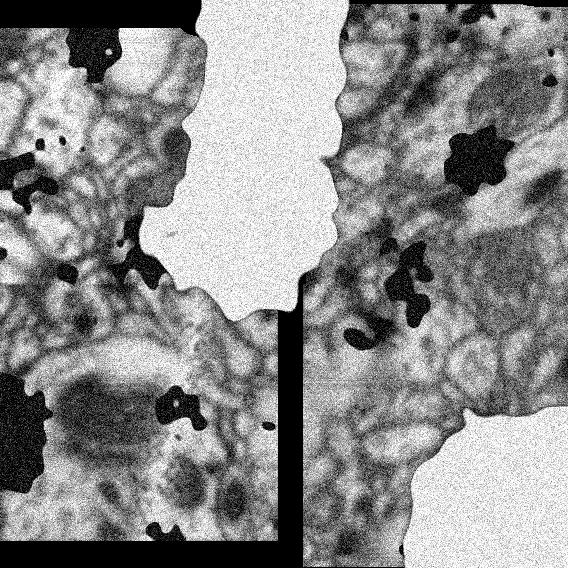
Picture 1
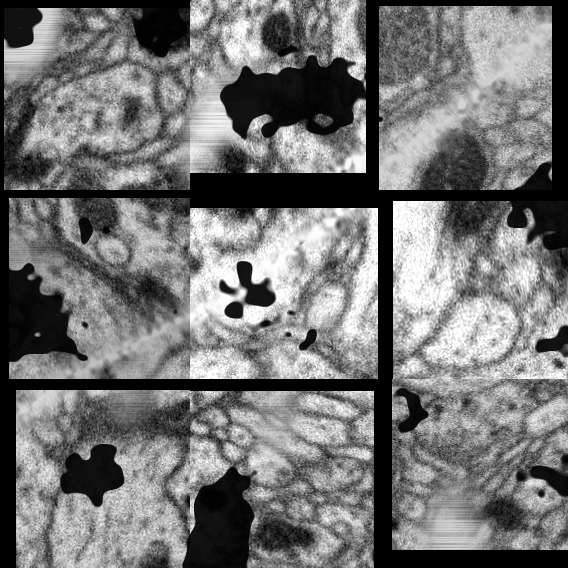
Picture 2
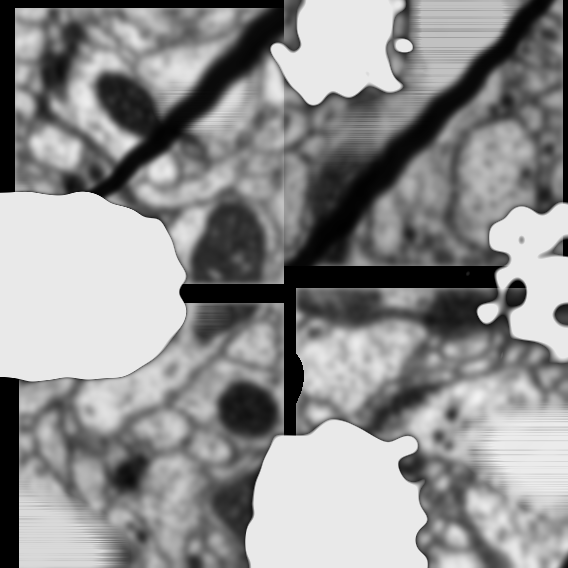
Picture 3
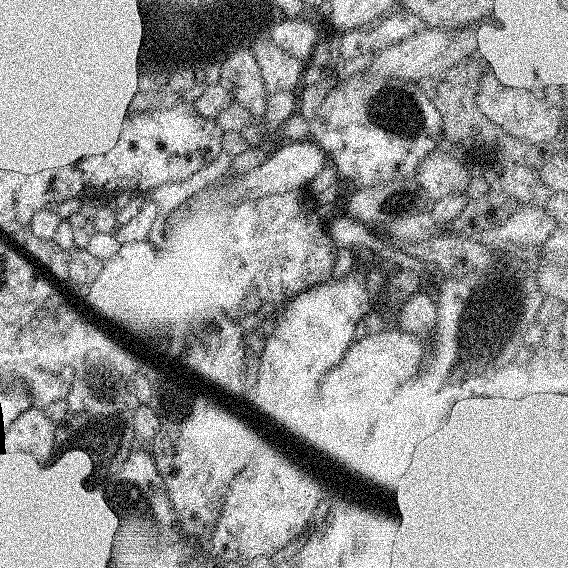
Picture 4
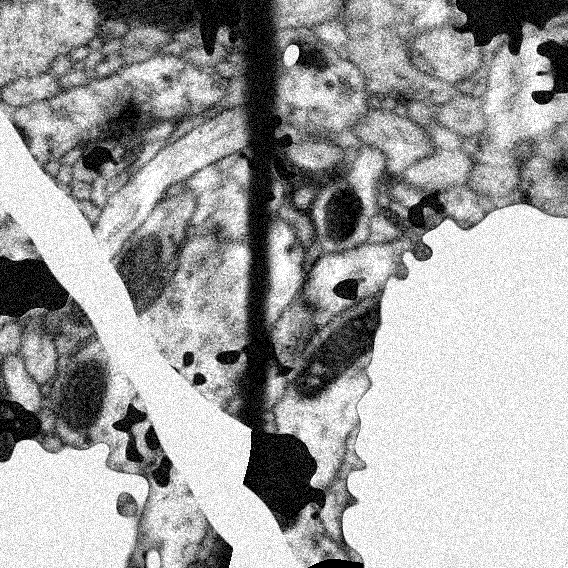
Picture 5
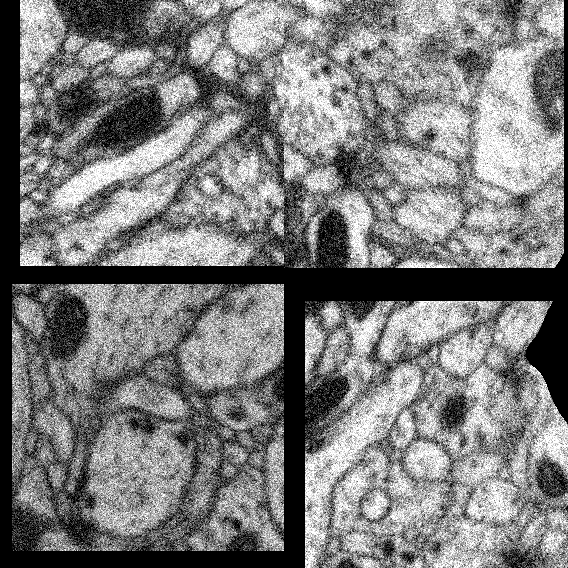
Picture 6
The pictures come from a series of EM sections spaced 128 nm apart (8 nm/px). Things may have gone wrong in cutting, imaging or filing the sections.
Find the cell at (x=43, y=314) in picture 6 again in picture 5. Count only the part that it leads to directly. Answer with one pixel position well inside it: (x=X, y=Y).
(x=233, y=130)

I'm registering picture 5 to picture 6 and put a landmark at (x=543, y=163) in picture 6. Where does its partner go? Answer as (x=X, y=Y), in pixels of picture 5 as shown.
(x=529, y=136)

